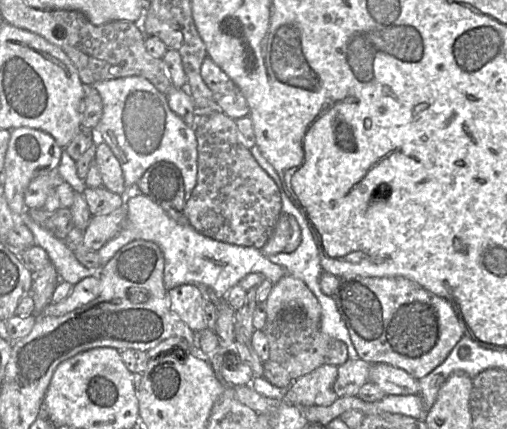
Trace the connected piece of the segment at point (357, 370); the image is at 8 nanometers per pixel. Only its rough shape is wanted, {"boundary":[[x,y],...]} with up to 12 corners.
{"boundary":[[348,360],[338,366],[338,397],[357,396],[369,382],[370,363]]}

